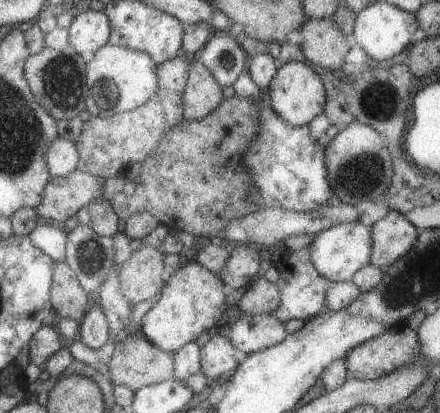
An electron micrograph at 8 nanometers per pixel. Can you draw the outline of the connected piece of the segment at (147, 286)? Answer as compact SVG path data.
M151 241L130 255L119 272L122 294L131 304L154 298L165 285L163 253Z

